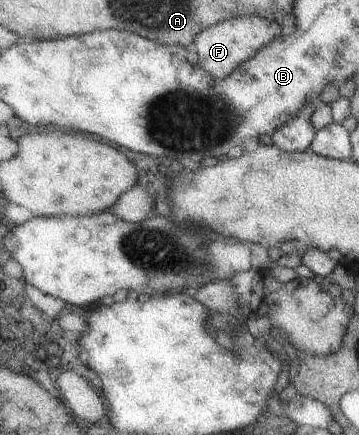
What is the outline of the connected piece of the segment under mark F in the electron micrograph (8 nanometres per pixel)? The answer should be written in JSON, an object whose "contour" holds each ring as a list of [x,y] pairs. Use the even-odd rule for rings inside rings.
{"contour":[[[259,16],[231,18],[225,22],[213,24],[195,36],[195,42],[193,42],[195,54],[197,54],[195,61],[199,64],[199,68],[203,68],[213,78],[225,78],[239,62],[245,62],[247,58],[251,58],[261,46],[281,36],[283,31],[284,29],[276,22],[263,20]]]}

